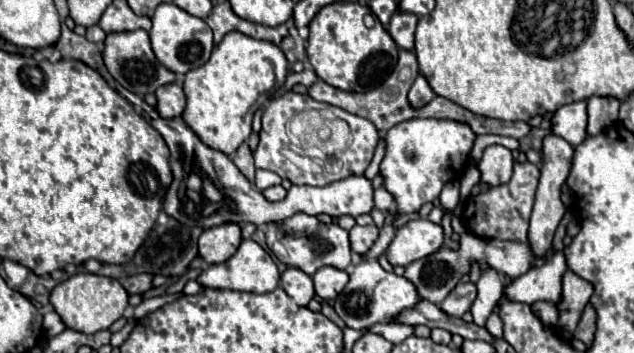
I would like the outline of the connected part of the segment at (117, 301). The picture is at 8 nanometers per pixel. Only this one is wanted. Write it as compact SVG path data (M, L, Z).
M78 273L58 283L50 291L50 303L68 329L80 333L96 333L108 329L116 319L124 315L128 307L128 293L116 279L92 275L92 273Z

